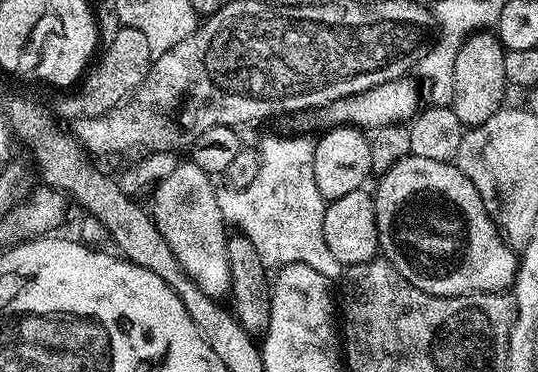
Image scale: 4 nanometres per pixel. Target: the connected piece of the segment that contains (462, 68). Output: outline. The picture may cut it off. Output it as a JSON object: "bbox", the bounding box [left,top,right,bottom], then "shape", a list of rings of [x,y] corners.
{"bbox":[449,31,509,127],"shape":[[[472,31],[463,38],[461,47],[457,51],[457,57],[453,59],[453,99],[449,106],[461,119],[464,127],[483,125],[484,122],[492,120],[503,101],[503,96],[509,92],[509,86],[505,79],[505,50],[498,36],[491,31]]]}

